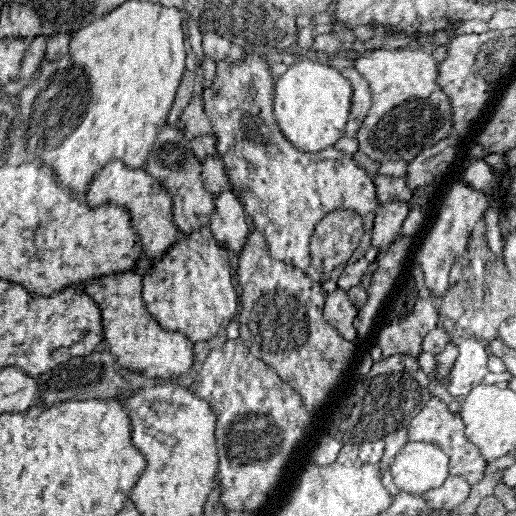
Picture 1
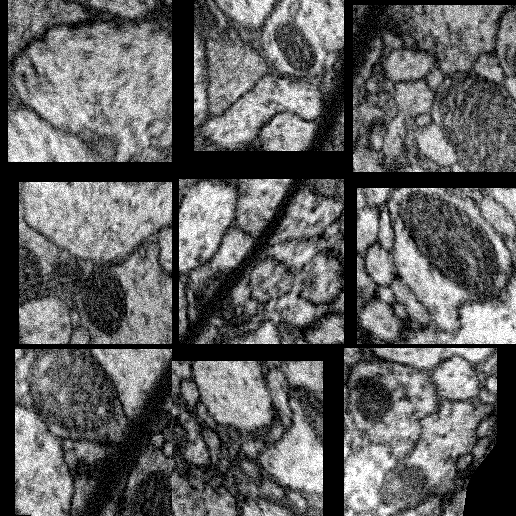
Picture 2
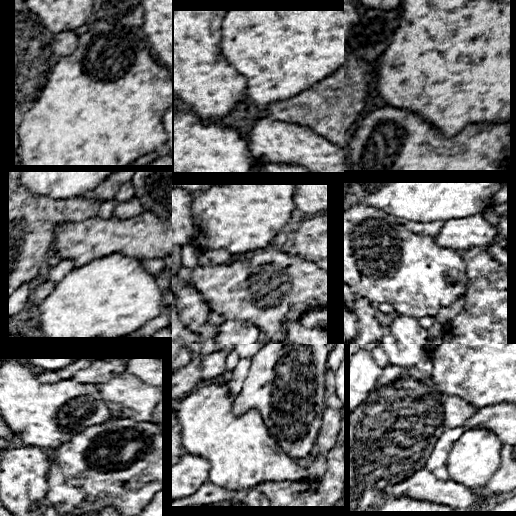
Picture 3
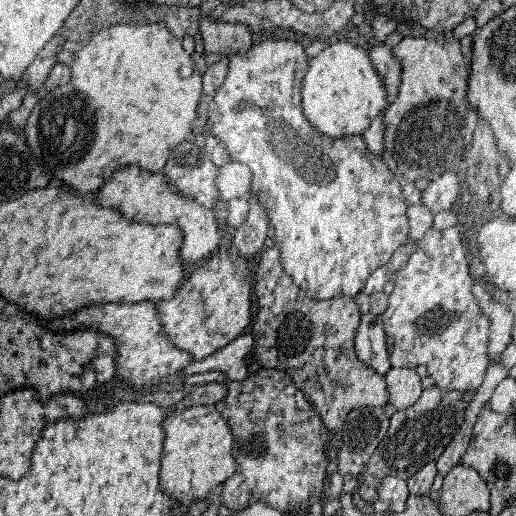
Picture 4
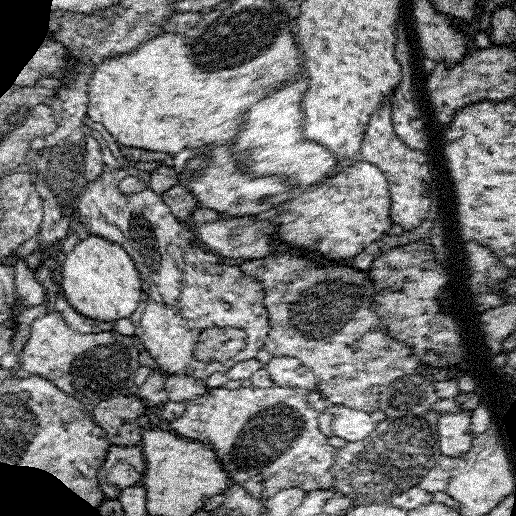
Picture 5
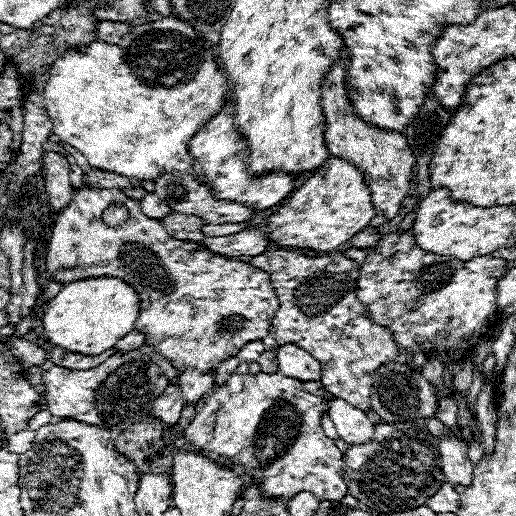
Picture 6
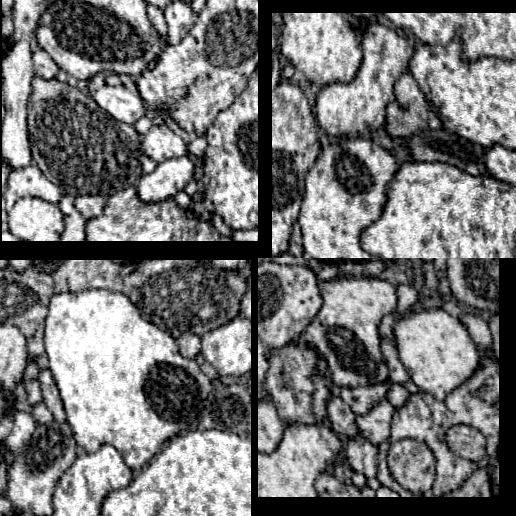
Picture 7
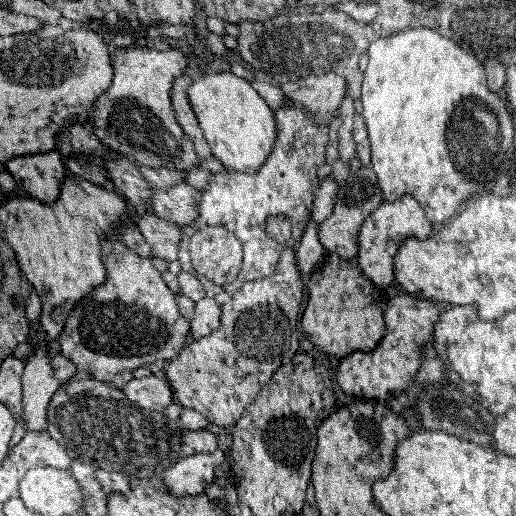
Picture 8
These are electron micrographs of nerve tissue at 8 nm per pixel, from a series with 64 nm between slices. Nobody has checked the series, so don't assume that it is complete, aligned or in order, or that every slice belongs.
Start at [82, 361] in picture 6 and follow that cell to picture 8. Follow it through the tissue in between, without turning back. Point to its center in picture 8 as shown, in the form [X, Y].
[187, 120]

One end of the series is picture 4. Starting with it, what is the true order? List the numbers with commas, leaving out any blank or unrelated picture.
4, 6, 5, 1, 8, 7, 2, 3

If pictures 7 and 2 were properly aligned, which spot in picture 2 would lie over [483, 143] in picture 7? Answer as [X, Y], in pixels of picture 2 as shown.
[159, 28]

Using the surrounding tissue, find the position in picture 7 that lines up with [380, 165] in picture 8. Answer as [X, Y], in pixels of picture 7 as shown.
[75, 414]

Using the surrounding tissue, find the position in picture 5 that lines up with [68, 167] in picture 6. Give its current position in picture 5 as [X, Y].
[98, 146]

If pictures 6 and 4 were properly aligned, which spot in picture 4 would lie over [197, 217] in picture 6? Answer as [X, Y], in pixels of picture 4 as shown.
[220, 184]

